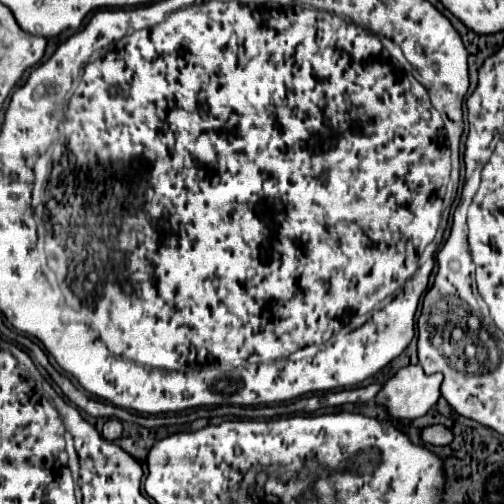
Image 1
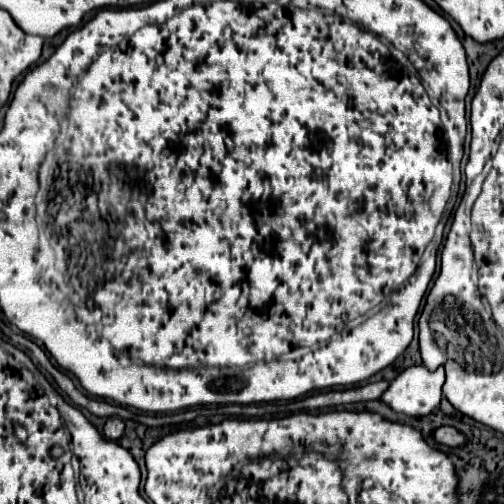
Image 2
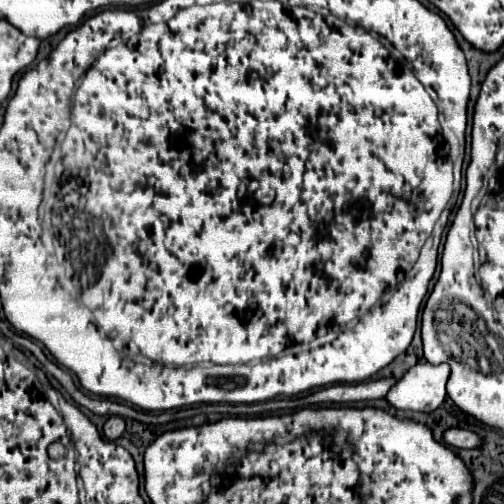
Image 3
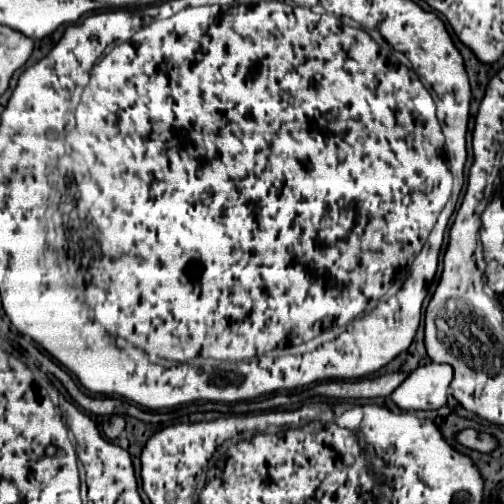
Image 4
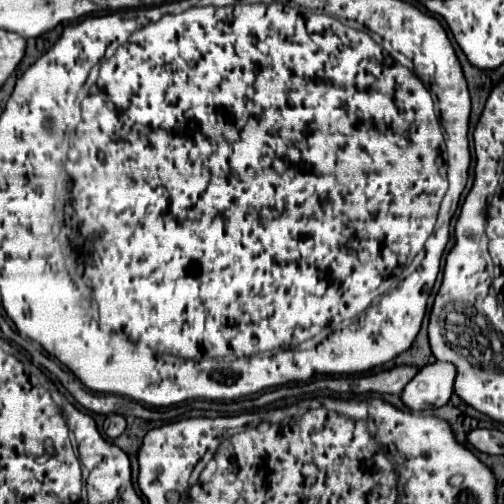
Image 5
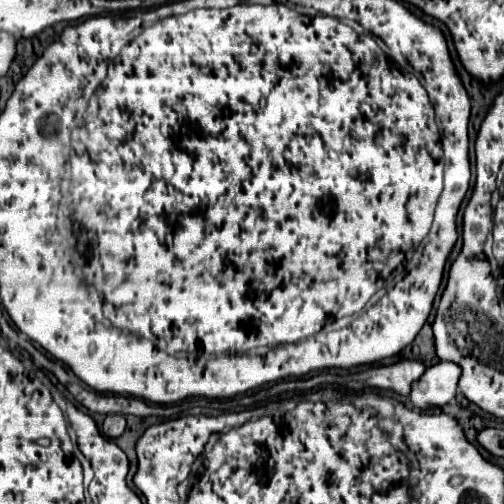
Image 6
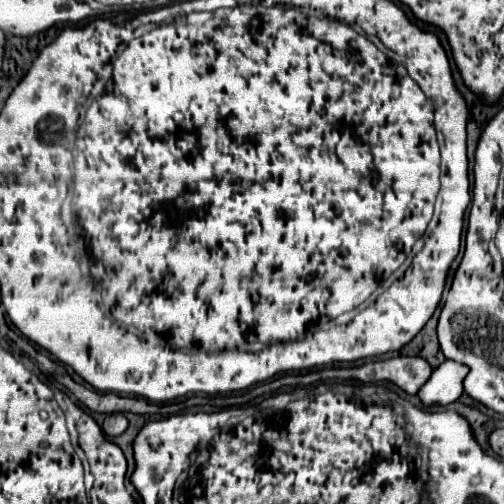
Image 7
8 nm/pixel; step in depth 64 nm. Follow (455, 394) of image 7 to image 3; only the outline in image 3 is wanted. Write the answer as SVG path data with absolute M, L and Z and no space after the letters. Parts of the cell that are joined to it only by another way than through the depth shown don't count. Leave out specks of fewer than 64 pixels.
M416 364L388 392L386 400L398 410L432 412L446 398L448 364Z

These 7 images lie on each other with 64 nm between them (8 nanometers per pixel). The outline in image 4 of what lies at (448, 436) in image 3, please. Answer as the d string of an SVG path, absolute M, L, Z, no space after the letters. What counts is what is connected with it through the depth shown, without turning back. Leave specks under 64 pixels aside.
M468 428L468 430L462 430L458 432L456 440L466 446L466 448L472 448L472 450L478 450L478 452L492 452L498 448L498 440L486 432L480 432L480 430L474 430L474 428Z

